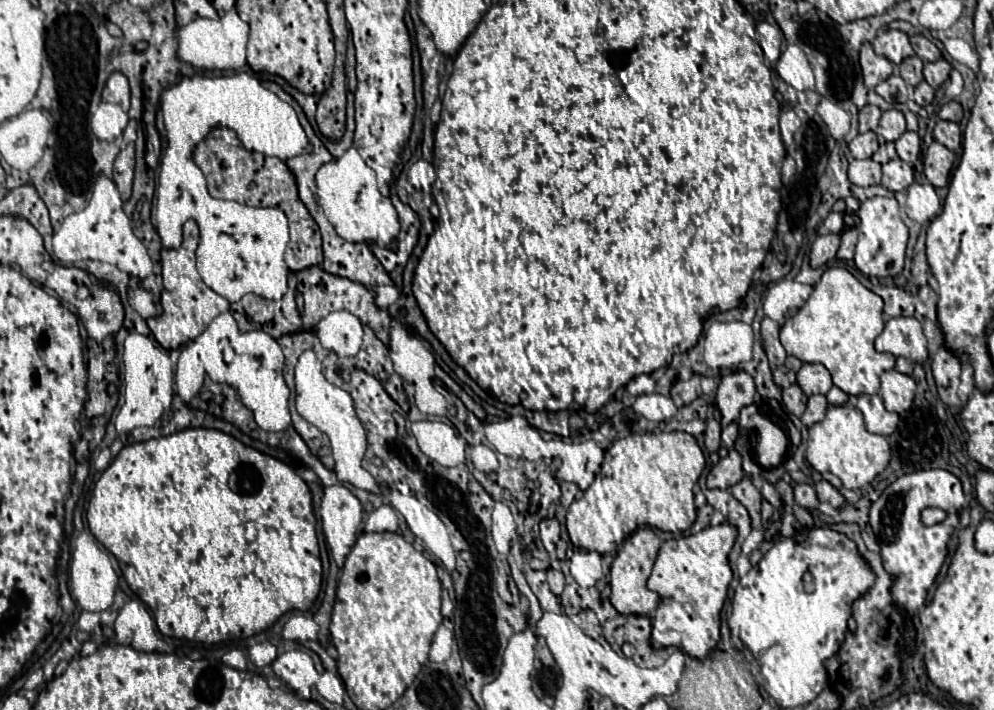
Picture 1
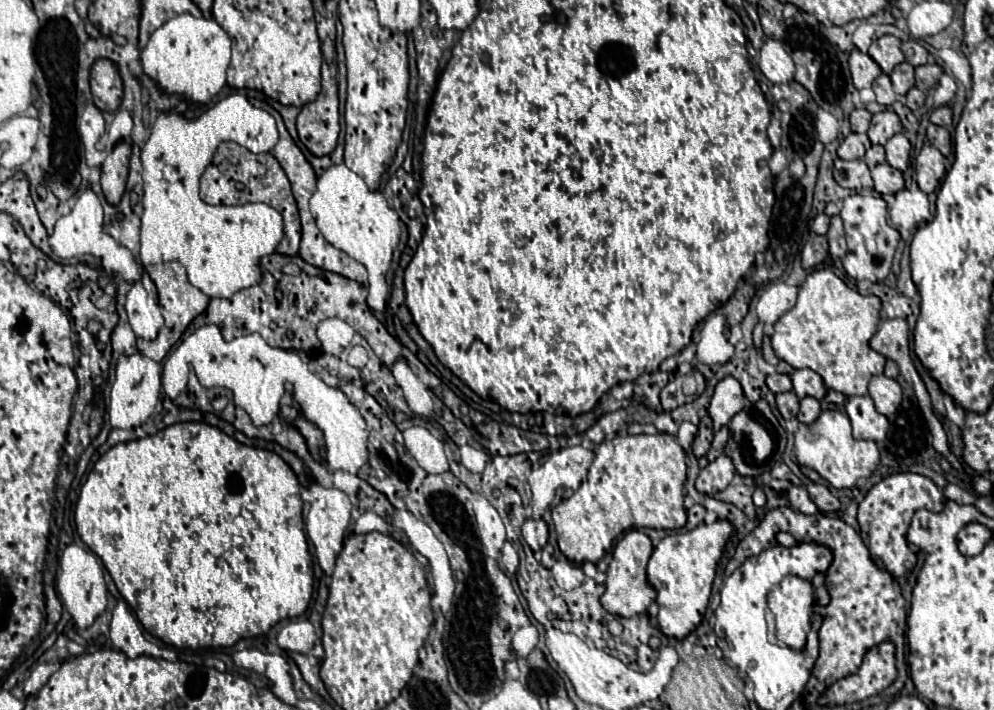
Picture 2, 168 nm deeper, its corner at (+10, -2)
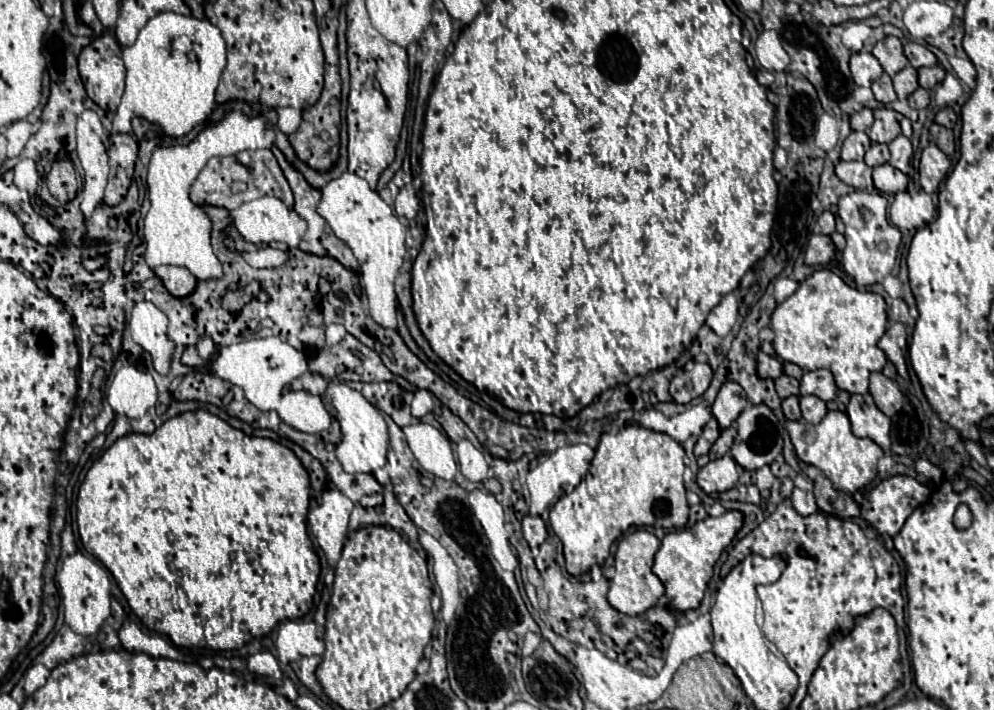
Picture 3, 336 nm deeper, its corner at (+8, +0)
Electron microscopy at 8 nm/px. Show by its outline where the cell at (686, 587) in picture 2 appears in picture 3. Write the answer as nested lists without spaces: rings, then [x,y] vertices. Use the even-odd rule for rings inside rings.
[[[728,510],[718,518],[708,516],[696,522],[692,528],[674,530],[662,538],[662,546],[654,560],[654,574],[662,580],[666,596],[672,598],[672,608],[684,612],[700,606],[708,580],[712,578],[714,564],[720,558],[722,550],[734,540],[736,532],[742,528],[742,520],[744,520],[742,512]]]

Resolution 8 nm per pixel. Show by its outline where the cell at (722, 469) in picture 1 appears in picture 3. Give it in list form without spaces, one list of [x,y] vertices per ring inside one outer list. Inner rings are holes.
[[[724,456],[724,458],[708,462],[704,468],[700,468],[696,482],[708,494],[714,494],[714,492],[720,494],[720,492],[726,492],[726,490],[734,488],[734,484],[738,482],[734,458]]]

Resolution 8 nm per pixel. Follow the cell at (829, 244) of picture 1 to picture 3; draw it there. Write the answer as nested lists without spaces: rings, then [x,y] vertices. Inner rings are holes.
[[[824,234],[812,236],[808,242],[808,248],[806,248],[806,264],[808,266],[828,264],[834,258],[834,252],[836,252],[836,248],[834,248],[830,236],[824,236]]]

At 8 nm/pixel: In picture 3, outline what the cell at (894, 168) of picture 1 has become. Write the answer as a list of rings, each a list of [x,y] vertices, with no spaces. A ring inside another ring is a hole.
[[[882,164],[874,168],[874,186],[884,194],[894,194],[906,190],[908,176],[904,176],[900,170],[894,170],[890,164]]]

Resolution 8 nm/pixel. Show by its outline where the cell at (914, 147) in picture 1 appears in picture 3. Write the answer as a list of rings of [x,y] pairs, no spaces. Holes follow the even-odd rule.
[[[898,136],[894,142],[890,142],[890,166],[898,168],[905,174],[908,174],[911,170],[911,159],[912,159],[912,144],[906,136]]]

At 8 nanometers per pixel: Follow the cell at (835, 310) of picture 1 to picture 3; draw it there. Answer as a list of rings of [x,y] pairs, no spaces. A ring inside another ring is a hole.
[[[816,270],[804,282],[800,282],[798,290],[776,306],[772,314],[770,328],[774,330],[774,350],[778,358],[784,362],[798,364],[804,372],[826,368],[834,374],[836,386],[850,394],[866,394],[868,392],[868,376],[874,370],[882,370],[886,364],[886,354],[876,346],[878,338],[882,338],[886,330],[886,302],[880,294],[874,292],[858,292],[850,288],[842,278],[838,278],[830,270]]]

